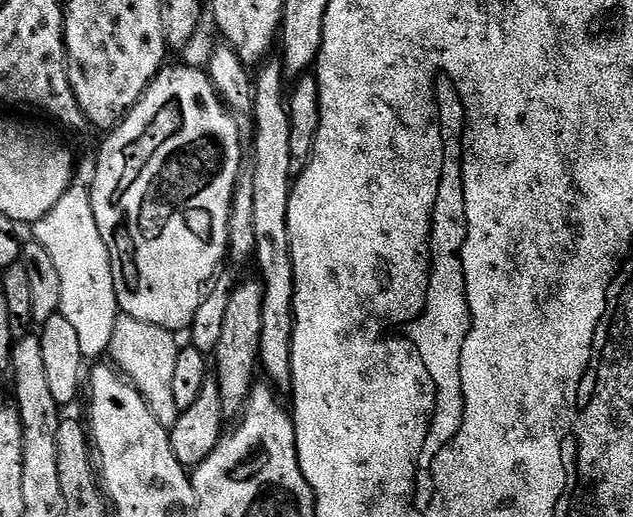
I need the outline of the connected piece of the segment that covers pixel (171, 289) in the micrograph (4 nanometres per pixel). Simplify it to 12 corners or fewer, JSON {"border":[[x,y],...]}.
{"border":[[163,66],[88,190],[121,314],[181,333],[228,255],[239,120]]}

